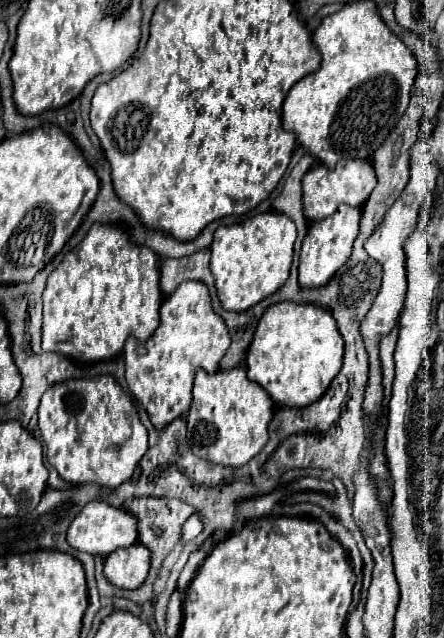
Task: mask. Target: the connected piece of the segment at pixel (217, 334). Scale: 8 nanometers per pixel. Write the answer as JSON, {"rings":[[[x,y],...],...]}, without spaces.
{"rings":[[[191,280],[191,282],[183,282],[183,286],[179,286],[171,296],[165,298],[165,302],[161,306],[161,324],[159,324],[157,332],[143,344],[145,354],[139,354],[137,346],[139,346],[139,340],[130,337],[123,348],[123,358],[125,358],[125,368],[127,368],[127,372],[125,372],[127,386],[129,386],[129,392],[133,394],[133,398],[147,410],[153,426],[163,428],[169,422],[173,422],[175,418],[181,418],[187,414],[187,410],[191,406],[191,388],[193,388],[195,370],[205,368],[211,374],[217,372],[219,360],[223,358],[223,354],[229,348],[229,332],[227,332],[223,318],[217,316],[211,306],[209,288],[203,282]]]}

